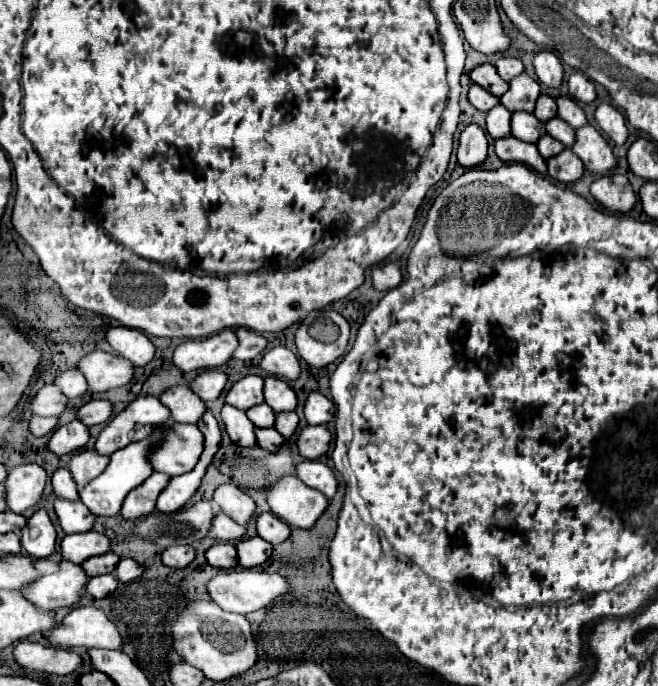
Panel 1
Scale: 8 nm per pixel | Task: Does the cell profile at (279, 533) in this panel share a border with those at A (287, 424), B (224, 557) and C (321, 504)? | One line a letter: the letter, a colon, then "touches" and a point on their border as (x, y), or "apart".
A: apart
B: apart
C: touches (281, 519)

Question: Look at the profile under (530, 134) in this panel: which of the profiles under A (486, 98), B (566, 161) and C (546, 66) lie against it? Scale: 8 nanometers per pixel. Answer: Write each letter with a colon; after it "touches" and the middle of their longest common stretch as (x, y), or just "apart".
A: apart
B: apart
C: apart

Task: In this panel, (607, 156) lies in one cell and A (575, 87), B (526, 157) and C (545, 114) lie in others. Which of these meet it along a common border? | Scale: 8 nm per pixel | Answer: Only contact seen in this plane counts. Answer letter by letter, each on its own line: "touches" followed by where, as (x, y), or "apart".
A: apart
B: apart
C: apart

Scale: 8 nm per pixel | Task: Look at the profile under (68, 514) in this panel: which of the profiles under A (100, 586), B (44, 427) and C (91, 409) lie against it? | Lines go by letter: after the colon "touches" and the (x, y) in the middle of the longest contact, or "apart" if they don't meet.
A: apart
B: apart
C: apart

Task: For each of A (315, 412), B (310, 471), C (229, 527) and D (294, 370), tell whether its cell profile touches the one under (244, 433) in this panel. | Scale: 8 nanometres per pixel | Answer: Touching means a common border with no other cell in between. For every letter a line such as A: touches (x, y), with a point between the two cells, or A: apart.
A: apart
B: apart
C: apart
D: apart

